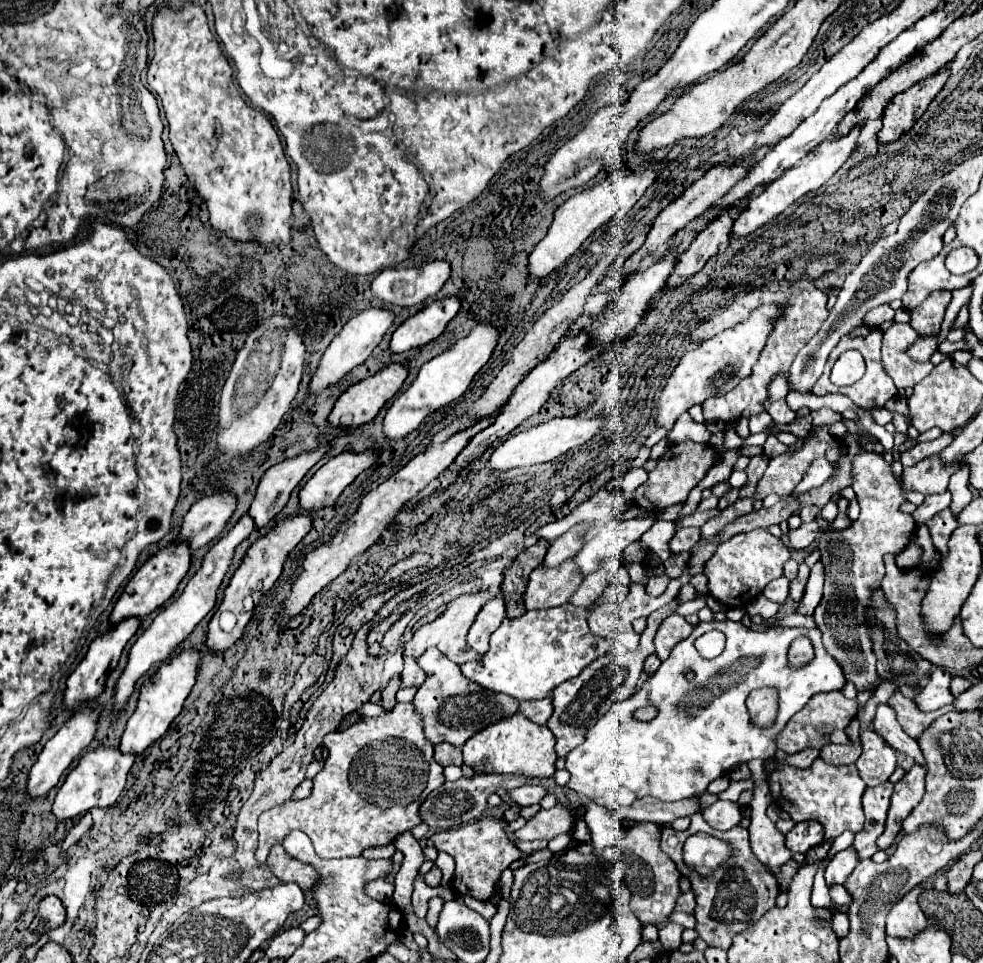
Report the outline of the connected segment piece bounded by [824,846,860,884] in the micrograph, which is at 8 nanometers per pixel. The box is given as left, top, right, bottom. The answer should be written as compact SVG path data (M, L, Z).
M850 846L850 848L846 848L846 850L842 850L842 852L838 852L832 860L830 860L830 864L828 864L828 868L826 868L826 884L844 884L844 880L848 878L848 874L856 868L856 864L858 864L858 852L854 850L854 846Z

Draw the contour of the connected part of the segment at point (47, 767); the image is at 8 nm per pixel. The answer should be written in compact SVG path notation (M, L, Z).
M80 710L76 712L42 748L42 752L38 754L38 760L34 762L34 766L28 772L28 784L26 790L30 794L30 798L42 798L46 796L58 782L60 776L64 774L64 770L74 762L74 758L92 742L94 732L96 732L96 720L98 720L98 710Z

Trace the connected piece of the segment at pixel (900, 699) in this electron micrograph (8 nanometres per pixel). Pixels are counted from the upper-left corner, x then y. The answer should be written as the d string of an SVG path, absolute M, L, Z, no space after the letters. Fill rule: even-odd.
M896 692L890 702L888 702L894 710L896 710L896 716L898 716L898 722L900 726L904 728L904 732L912 738L918 738L922 734L922 730L926 730L938 716L946 714L946 712L952 712L954 710L954 702L948 704L948 706L942 706L934 712L920 712L912 700L904 698L902 692Z

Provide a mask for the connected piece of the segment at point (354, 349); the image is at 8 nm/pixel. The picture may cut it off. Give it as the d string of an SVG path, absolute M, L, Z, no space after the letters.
M368 308L368 310L360 312L358 316L350 318L344 324L344 328L340 330L340 334L328 344L328 348L326 348L326 352L324 352L324 356L322 356L322 360L320 360L316 372L314 372L312 380L310 380L310 384L308 384L308 396L316 396L322 390L338 384L352 368L360 366L372 354L372 350L380 344L382 336L386 334L388 326L392 324L392 318L394 316L384 308Z

